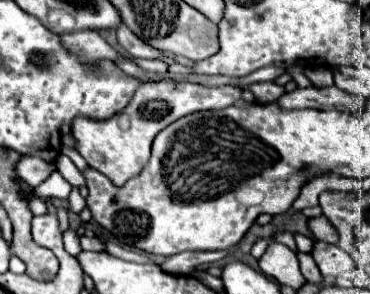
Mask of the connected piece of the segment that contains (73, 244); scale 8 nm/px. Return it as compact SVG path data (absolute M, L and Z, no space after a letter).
M68 228L66 232L64 232L64 246L66 246L66 250L72 254L72 256L76 256L82 248L80 248L80 234L78 234L78 230L74 230L74 228Z

